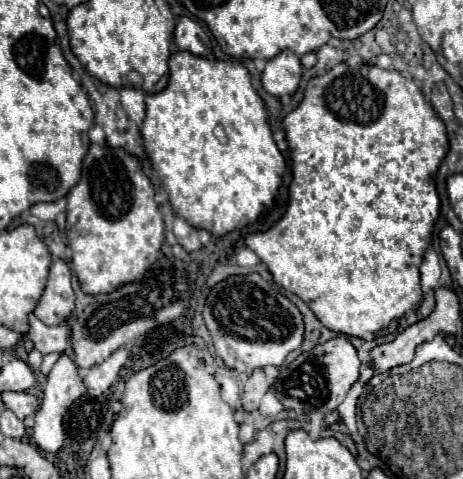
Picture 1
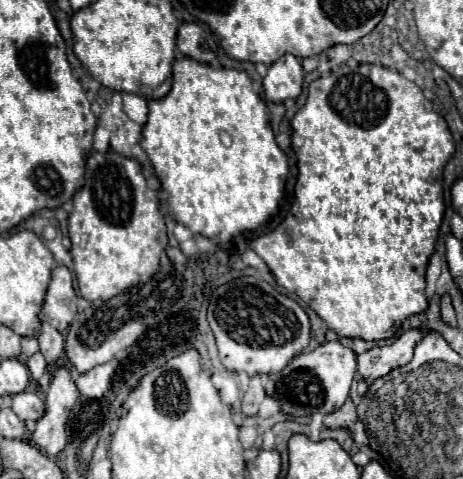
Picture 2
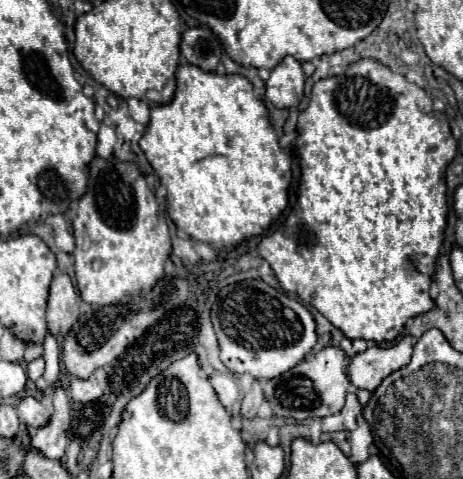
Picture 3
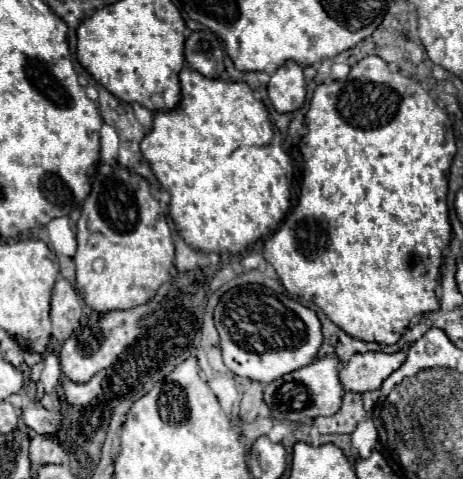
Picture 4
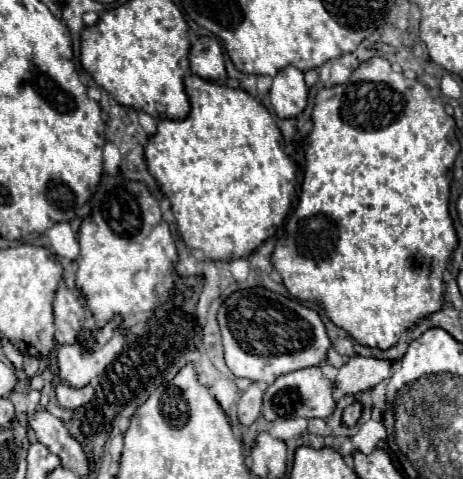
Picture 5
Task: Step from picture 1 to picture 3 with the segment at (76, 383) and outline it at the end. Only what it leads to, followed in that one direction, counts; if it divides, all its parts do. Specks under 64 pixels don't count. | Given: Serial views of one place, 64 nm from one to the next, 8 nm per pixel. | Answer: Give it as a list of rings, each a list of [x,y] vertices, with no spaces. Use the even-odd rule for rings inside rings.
[[[62,386],[54,388],[52,404],[54,404],[54,416],[46,426],[38,428],[30,446],[32,450],[40,452],[50,460],[60,460],[68,446],[66,432],[70,428],[70,406],[72,406],[72,398],[68,390]]]

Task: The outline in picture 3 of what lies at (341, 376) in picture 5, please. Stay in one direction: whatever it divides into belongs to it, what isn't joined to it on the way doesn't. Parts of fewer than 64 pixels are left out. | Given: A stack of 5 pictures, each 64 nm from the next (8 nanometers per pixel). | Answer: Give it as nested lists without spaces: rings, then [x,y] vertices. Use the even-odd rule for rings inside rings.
[[[406,336],[392,348],[368,348],[366,352],[350,358],[346,376],[352,386],[374,392],[380,380],[384,380],[384,376],[392,374],[394,370],[406,366],[410,356],[412,356],[412,338]]]

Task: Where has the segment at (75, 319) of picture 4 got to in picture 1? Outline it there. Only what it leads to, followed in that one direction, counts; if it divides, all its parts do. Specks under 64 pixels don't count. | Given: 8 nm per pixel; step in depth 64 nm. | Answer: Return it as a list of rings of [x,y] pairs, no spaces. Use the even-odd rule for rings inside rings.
[[[54,260],[46,290],[34,310],[34,314],[48,326],[66,322],[74,312],[74,290],[70,284],[70,268],[64,260]]]

